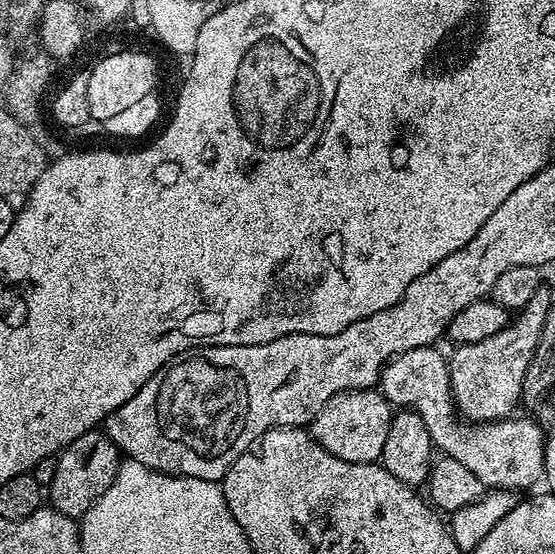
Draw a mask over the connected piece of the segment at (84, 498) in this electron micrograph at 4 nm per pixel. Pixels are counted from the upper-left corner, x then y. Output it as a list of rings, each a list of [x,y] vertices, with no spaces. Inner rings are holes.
[[[94,429],[83,433],[83,437],[62,448],[58,454],[55,475],[47,485],[50,506],[65,516],[79,519],[114,483],[120,464],[120,451],[107,438],[104,430]]]

